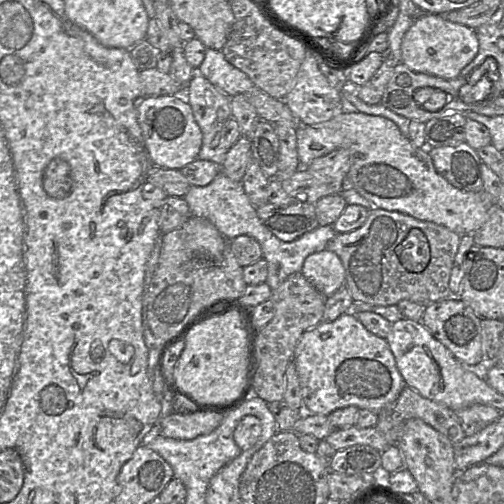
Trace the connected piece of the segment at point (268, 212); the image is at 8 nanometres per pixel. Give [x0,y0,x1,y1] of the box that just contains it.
[256,201,319,242]

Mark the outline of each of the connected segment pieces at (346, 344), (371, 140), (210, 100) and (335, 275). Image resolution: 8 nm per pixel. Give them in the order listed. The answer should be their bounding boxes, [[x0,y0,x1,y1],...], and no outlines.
[[293,312,406,416],[297,109,491,234],[183,70,232,165],[301,250,345,297]]

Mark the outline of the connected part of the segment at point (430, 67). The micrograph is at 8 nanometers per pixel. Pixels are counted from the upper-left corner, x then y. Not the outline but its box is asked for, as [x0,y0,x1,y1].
[401,14,478,79]

